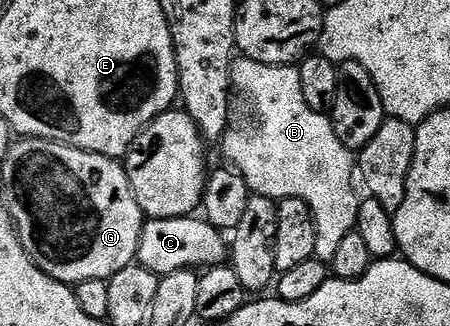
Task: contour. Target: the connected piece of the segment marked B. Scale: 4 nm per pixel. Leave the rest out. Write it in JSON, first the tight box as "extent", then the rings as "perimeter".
{"extent":[221,57,361,264],"perimeter":[[[242,57],[234,60],[231,68],[231,81],[236,92],[239,91],[247,98],[247,103],[251,106],[251,111],[255,114],[255,124],[252,127],[243,127],[240,131],[236,129],[228,130],[227,134],[221,140],[221,148],[227,154],[227,159],[232,168],[238,171],[240,175],[245,177],[245,181],[249,185],[249,189],[257,195],[264,195],[273,200],[281,199],[300,199],[305,201],[305,205],[309,205],[309,209],[315,218],[317,225],[317,249],[315,250],[315,258],[322,261],[322,263],[330,264],[331,259],[336,255],[337,248],[341,246],[341,241],[345,237],[349,237],[349,233],[355,230],[357,225],[357,217],[359,216],[359,205],[361,202],[360,196],[355,196],[355,183],[357,179],[357,159],[356,156],[347,148],[341,141],[341,137],[337,137],[337,133],[333,129],[330,118],[327,115],[317,113],[313,109],[309,109],[309,104],[305,101],[305,93],[301,93],[301,77],[299,76],[298,66],[288,65],[286,67],[278,67],[277,65],[265,65],[261,61],[253,61],[252,59],[245,59]]]}

